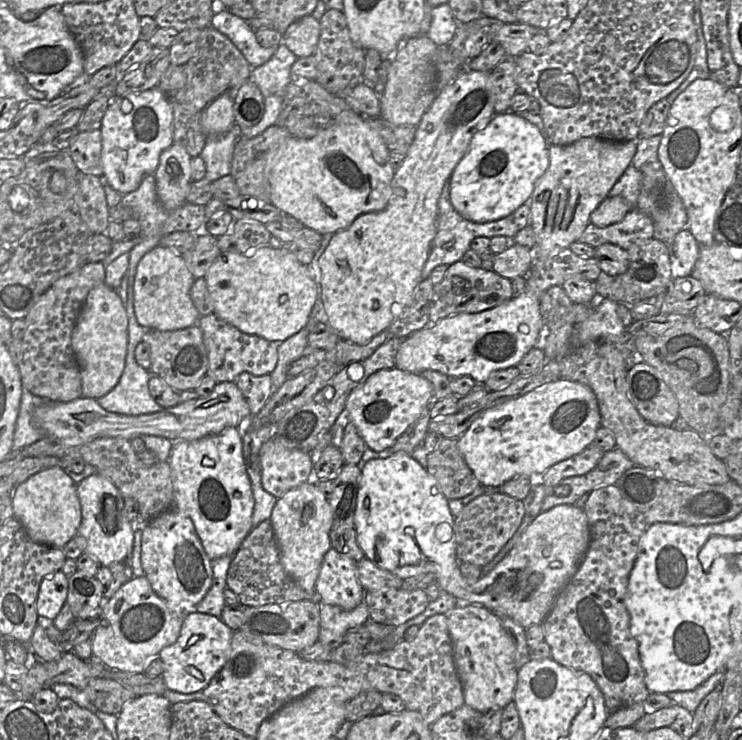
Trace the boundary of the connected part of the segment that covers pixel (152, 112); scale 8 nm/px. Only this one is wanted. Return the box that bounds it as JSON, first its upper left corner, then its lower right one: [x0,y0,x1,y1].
[101,87,173,195]

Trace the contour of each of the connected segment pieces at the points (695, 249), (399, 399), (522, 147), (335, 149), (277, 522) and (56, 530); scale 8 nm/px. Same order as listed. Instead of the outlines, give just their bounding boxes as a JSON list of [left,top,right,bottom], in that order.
[[671,227,700,279],[345,367,433,452],[450,113,549,223],[266,110,395,235],[270,481,333,593],[12,467,82,548]]

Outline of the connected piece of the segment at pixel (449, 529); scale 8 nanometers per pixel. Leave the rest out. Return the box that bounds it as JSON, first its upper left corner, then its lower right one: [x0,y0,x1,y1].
[354,451,590,629]

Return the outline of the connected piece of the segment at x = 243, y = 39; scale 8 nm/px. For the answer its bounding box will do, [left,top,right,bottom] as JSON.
[210,7,277,68]

